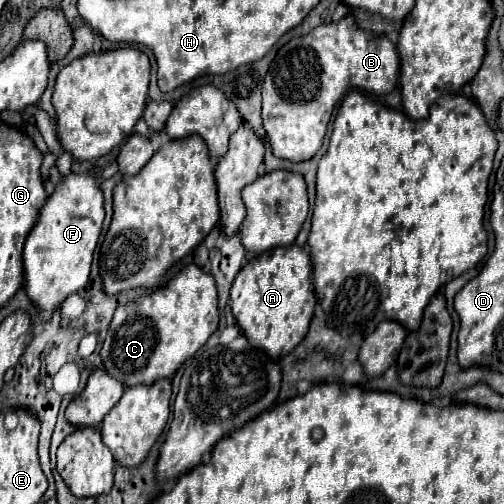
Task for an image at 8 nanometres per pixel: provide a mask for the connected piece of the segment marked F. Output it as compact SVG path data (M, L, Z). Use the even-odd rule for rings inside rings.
M90 167L86 173L70 173L62 177L54 193L48 195L46 203L42 205L38 221L32 227L24 245L24 279L26 279L24 287L28 297L42 309L44 319L50 319L54 309L58 309L68 295L76 293L88 283L92 253L102 231L102 221L104 221L104 195L96 181L96 167Z

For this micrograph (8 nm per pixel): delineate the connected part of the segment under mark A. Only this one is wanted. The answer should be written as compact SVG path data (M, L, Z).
M292 243L252 257L234 279L230 303L236 323L252 347L266 351L272 359L286 355L306 337L316 307L308 251Z

